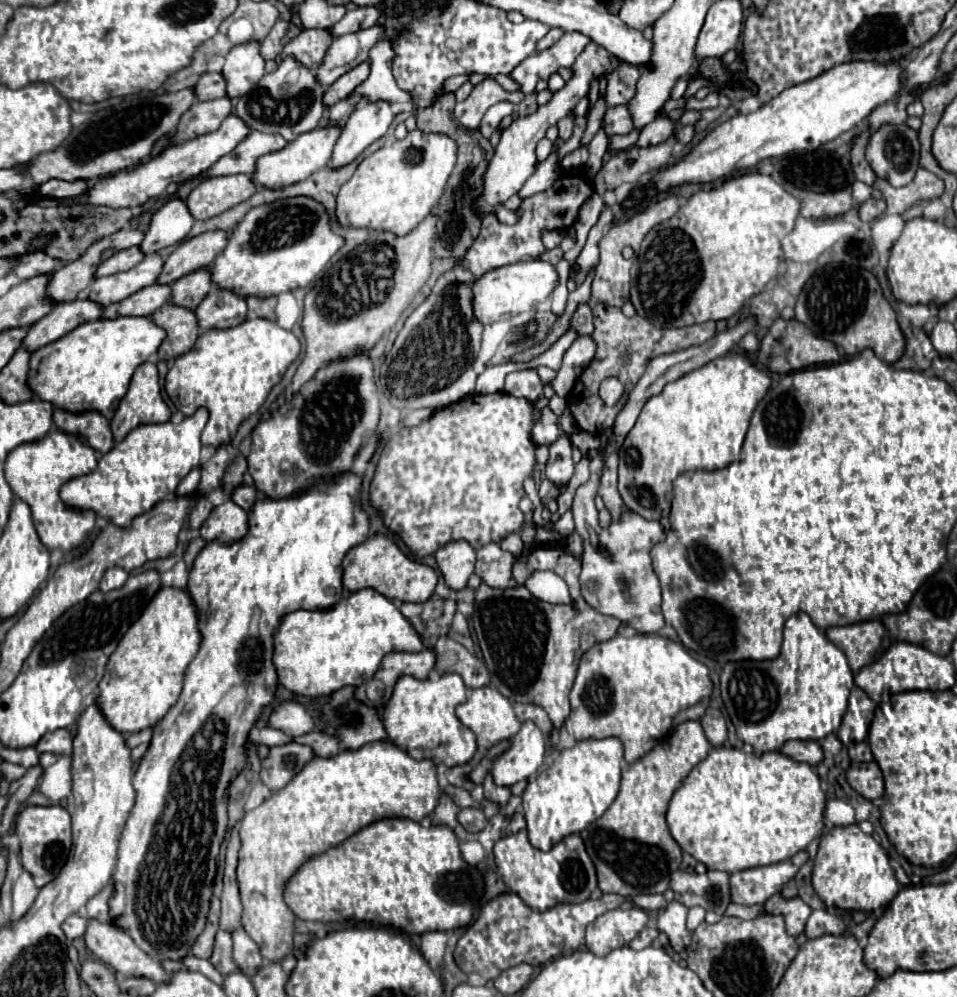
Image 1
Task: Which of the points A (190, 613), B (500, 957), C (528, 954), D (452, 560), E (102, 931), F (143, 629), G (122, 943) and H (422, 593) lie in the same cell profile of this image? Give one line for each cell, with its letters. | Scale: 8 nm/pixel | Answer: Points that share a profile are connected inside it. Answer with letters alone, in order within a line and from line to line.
A F
B C
D
E G
H

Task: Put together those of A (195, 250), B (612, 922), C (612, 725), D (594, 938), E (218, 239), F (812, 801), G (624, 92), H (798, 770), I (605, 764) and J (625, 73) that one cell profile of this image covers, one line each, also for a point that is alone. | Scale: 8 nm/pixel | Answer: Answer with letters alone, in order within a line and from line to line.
A E
B D
C
F H
G J
I

